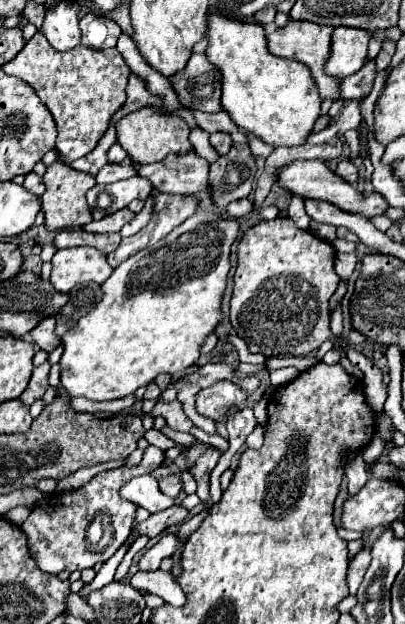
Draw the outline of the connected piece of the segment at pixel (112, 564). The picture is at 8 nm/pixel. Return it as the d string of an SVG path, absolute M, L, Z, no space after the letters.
M133 533L129 535L125 543L117 550L115 555L97 571L97 575L95 575L95 579L91 581L91 583L85 583L83 585L83 589L79 591L79 595L87 601L87 597L89 597L89 593L93 593L93 591L97 591L97 589L101 589L101 585L105 585L105 583L111 583L113 581L113 575L115 575L115 569L119 567L119 563L121 563L124 555L131 547L132 543L130 541Z

